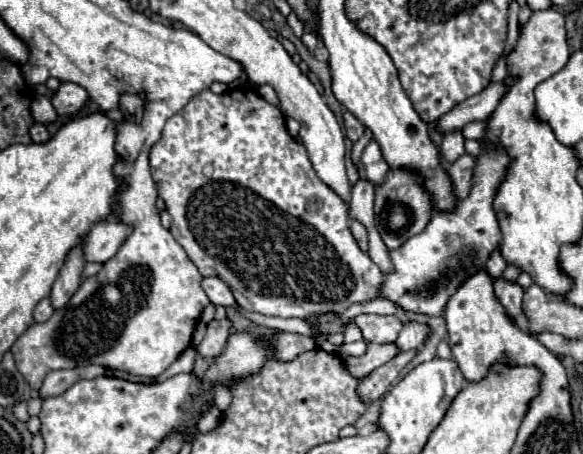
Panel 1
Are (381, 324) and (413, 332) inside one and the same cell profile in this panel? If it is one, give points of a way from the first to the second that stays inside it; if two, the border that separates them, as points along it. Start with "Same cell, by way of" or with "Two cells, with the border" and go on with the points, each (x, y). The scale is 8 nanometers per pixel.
Two cells, with the border (395, 344), (395, 342), (398, 340), (400, 331), (403, 329), (404, 319)

